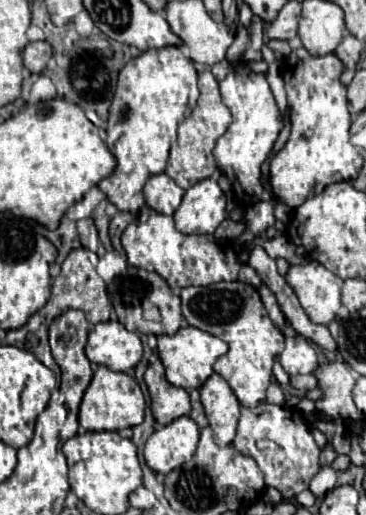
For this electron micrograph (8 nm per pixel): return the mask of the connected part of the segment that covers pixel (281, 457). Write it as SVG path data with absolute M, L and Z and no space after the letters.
M261 401L257 407L241 407L241 419L233 447L257 461L265 475L265 483L279 489L283 499L295 499L309 487L313 475L321 469L319 447L305 423L305 419L291 409Z

